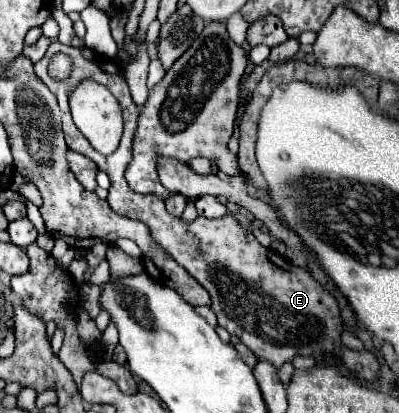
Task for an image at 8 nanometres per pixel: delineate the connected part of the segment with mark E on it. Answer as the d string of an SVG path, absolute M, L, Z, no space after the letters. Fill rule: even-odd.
M53 41L41 61L35 63L37 77L51 89L51 93L57 97L63 119L61 129L65 133L65 143L71 151L77 151L97 163L101 171L105 171L111 179L109 187L109 205L119 215L139 219L147 223L151 229L151 235L165 251L175 257L175 261L185 267L211 295L211 309L217 315L217 323L225 327L231 335L239 337L259 359L271 361L275 367L281 367L285 361L293 361L295 355L311 355L321 357L323 353L335 353L341 357L341 361L347 365L349 371L357 373L363 379L375 379L379 371L377 357L367 351L353 351L341 343L341 331L343 331L343 319L339 315L339 305L331 293L327 293L319 281L313 279L313 275L297 265L291 265L285 257L277 255L275 251L263 247L251 231L245 231L245 227L233 219L233 217L219 217L219 219L207 219L197 217L191 223L185 223L181 217L173 217L165 209L165 201L157 195L143 195L131 191L131 187L125 181L125 169L131 163L131 147L133 147L133 135L137 129L137 119L141 109L133 103L129 85L125 81L123 69L113 63L111 57L103 57L101 53L89 49L89 47L67 47L59 41ZM55 53L67 53L73 59L73 73L67 81L53 81L47 75L47 63L49 55ZM93 79L101 85L105 85L121 103L123 107L123 137L115 153L101 155L97 153L91 143L83 137L83 133L75 127L71 113L69 113L69 89L75 89L81 81Z

